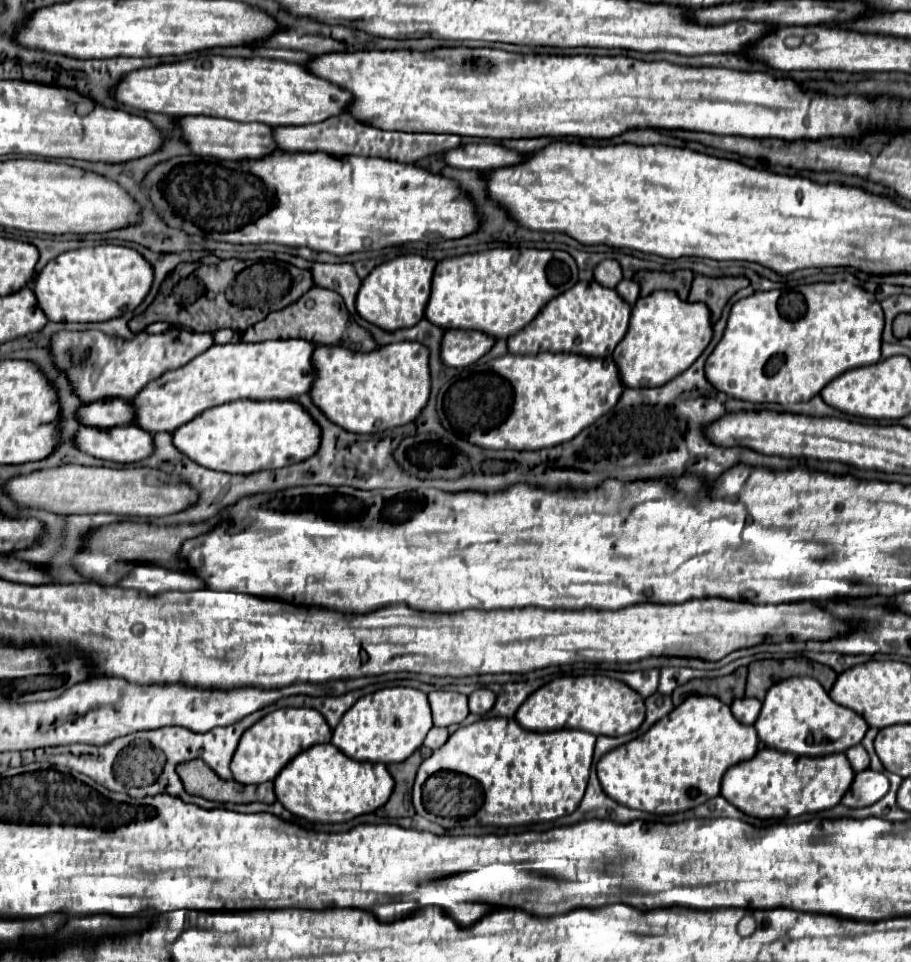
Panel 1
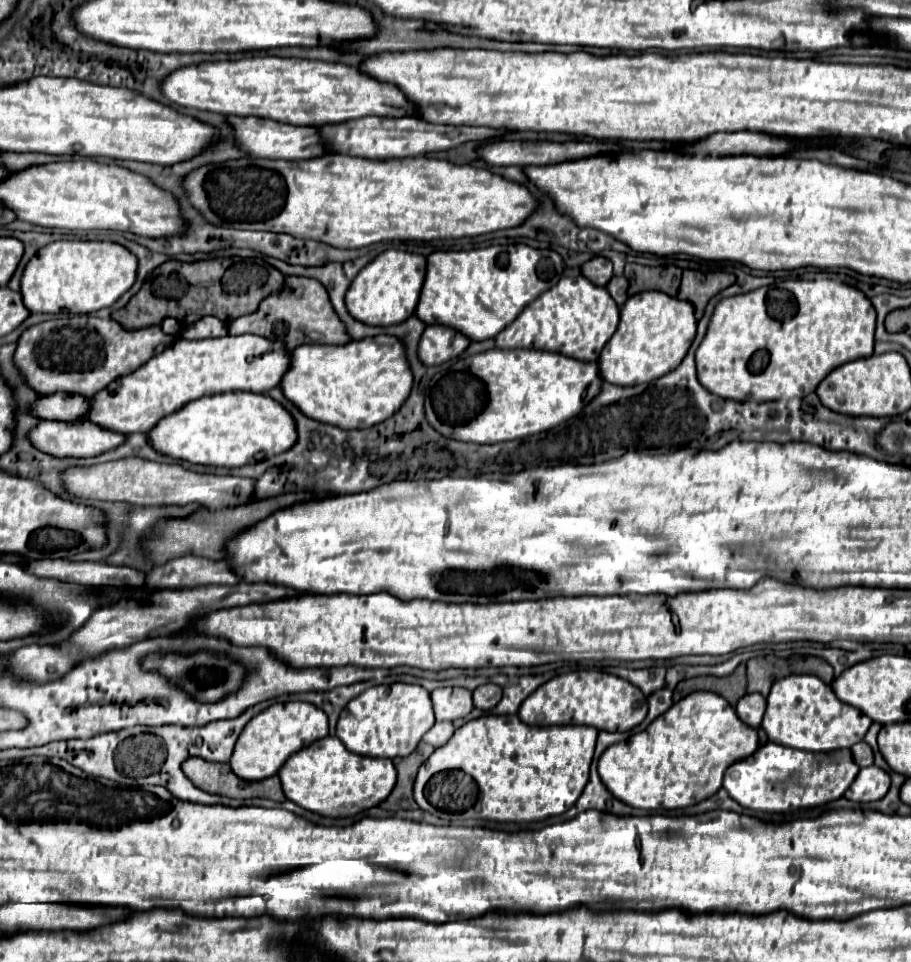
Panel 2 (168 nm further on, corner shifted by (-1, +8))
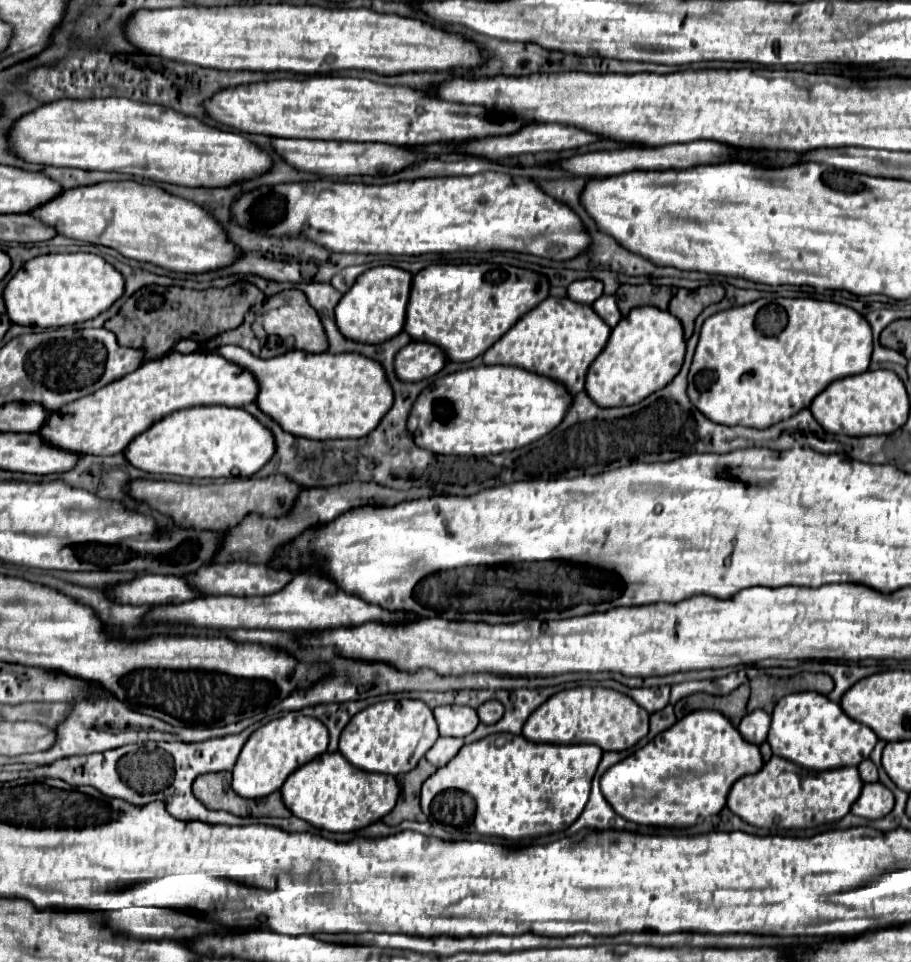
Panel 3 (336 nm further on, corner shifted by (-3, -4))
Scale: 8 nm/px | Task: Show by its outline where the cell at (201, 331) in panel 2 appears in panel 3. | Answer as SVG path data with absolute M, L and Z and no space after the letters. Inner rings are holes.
M220 346L218 354L254 372L260 394L258 406L294 436L310 440L368 436L394 404L394 392L384 366L358 352L308 354L286 352L274 360L258 360L238 346Z

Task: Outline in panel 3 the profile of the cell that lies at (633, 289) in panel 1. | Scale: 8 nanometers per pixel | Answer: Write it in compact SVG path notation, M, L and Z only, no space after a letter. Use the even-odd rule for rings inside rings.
M600 296L592 306L594 306L594 310L598 312L598 316L602 316L602 320L604 320L608 326L612 326L612 328L614 328L614 326L618 324L618 320L622 318L614 296Z

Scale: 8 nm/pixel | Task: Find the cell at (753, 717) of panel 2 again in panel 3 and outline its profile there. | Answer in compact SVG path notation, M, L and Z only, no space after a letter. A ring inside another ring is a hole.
M754 710L746 714L738 726L742 738L752 744L762 744L766 740L768 728L770 728L770 716L764 710Z

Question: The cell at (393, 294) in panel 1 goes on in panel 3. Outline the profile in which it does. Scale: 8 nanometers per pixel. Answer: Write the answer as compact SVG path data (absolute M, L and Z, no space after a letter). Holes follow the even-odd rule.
M376 266L366 270L354 286L342 296L336 308L336 320L338 320L338 330L358 342L366 344L380 344L404 330L406 322L406 306L412 290L412 274L396 268L396 266Z

